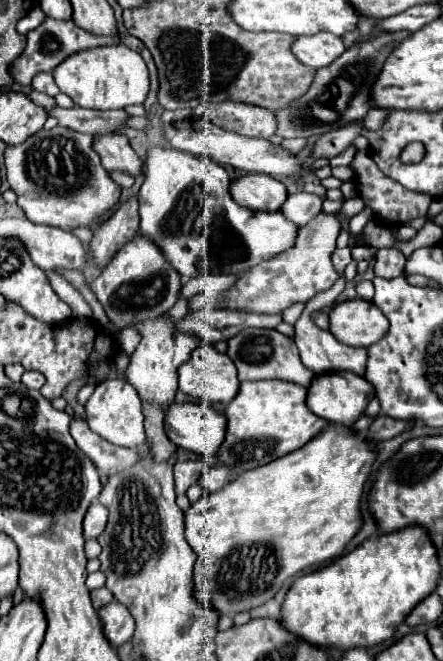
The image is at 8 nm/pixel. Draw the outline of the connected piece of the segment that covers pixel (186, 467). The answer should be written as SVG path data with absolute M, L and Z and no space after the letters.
M196 459L196 461L178 461L174 467L174 481L176 481L176 495L186 493L186 489L194 483L200 481L202 473L204 473L206 461L204 459Z

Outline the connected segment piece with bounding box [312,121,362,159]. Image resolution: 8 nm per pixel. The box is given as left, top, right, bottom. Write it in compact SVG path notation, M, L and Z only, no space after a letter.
M362 121L350 123L346 127L320 135L312 147L312 157L314 159L332 159L332 157L340 155L360 135L360 129L362 129Z

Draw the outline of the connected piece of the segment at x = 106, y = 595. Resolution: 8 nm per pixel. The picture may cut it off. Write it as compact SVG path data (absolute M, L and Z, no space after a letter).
M100 587L100 589L90 591L90 599L92 599L94 609L100 609L100 607L104 607L106 603L110 603L114 597L112 597L112 593L110 593L106 587Z

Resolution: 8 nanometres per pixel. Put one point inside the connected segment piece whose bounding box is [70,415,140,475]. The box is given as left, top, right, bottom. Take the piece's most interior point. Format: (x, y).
(109, 458)

